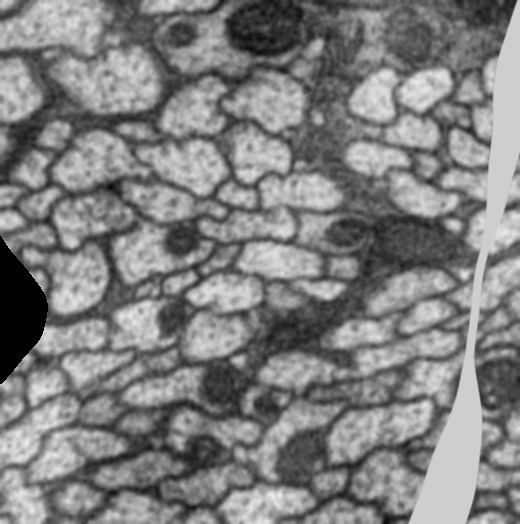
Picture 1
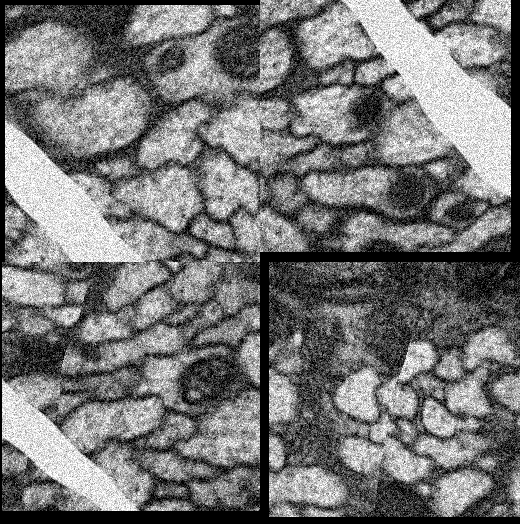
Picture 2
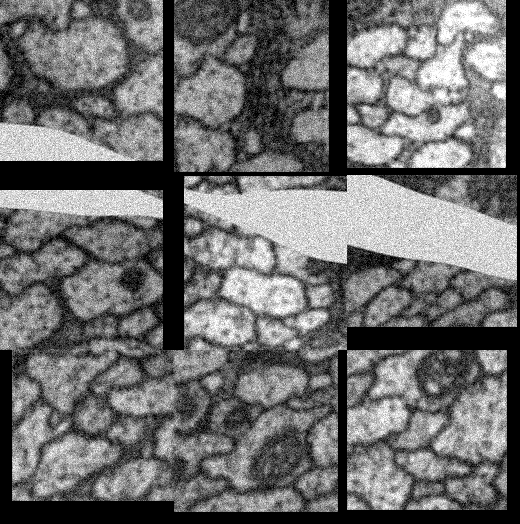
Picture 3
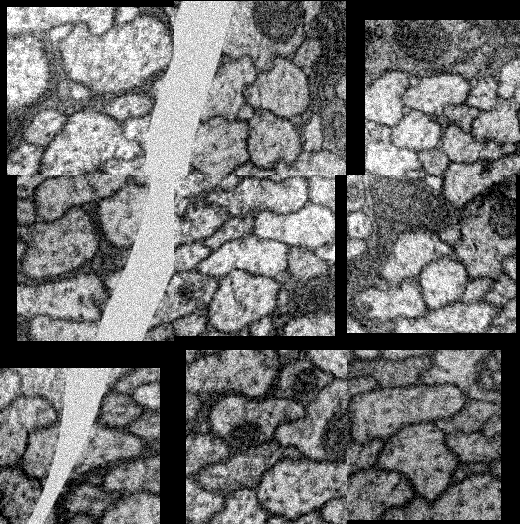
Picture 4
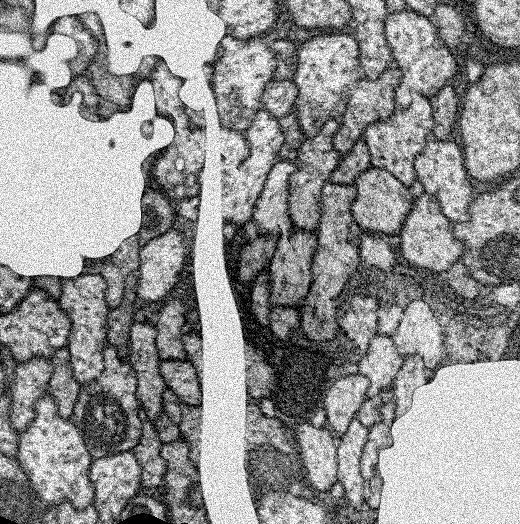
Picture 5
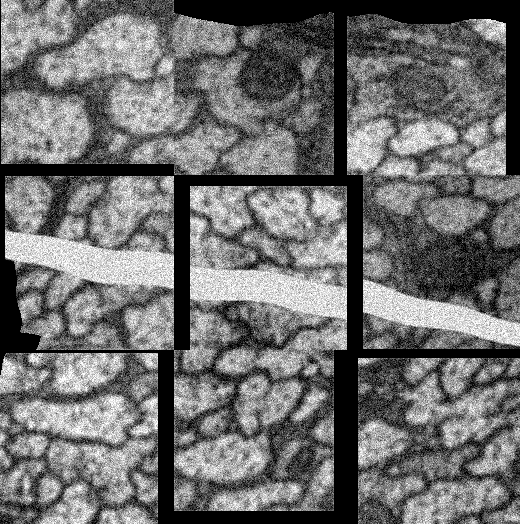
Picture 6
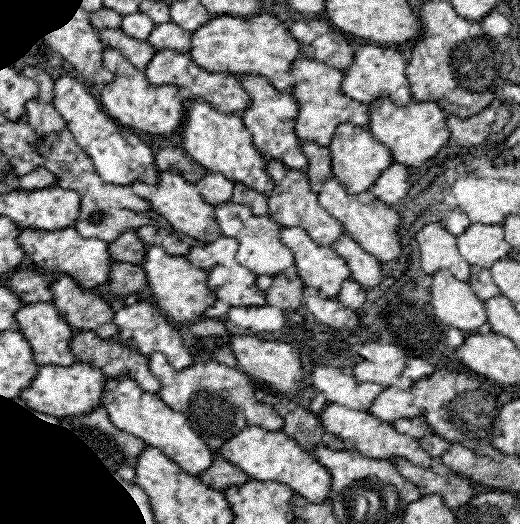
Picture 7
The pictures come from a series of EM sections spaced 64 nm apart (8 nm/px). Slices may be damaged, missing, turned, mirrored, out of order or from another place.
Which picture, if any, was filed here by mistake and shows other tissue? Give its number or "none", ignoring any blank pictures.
none

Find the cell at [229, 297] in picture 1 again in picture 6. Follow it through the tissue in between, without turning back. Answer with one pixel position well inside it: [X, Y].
[284, 359]

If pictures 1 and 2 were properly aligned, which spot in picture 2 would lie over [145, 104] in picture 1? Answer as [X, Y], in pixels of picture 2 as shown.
[123, 140]

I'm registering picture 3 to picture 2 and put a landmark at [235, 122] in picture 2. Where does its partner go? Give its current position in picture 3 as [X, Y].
[196, 87]

